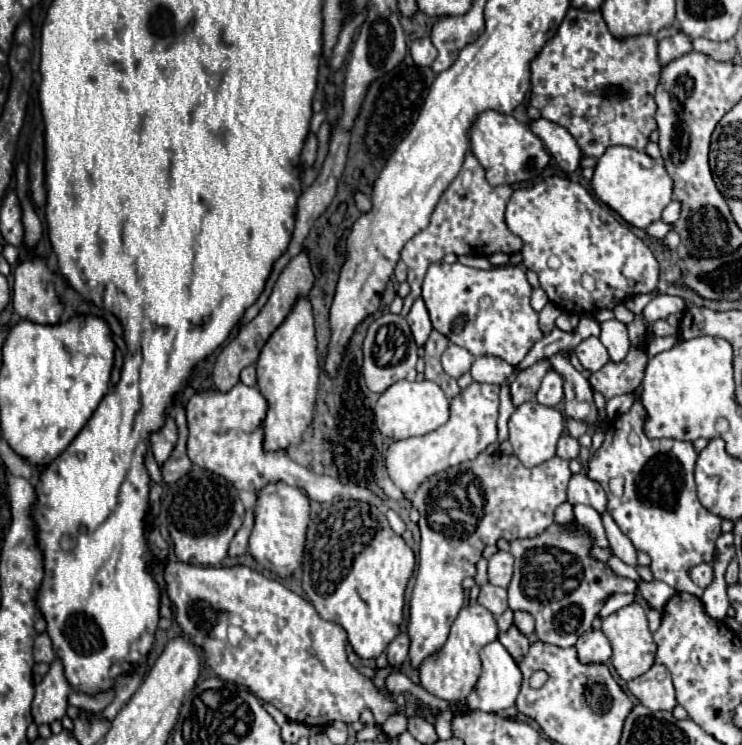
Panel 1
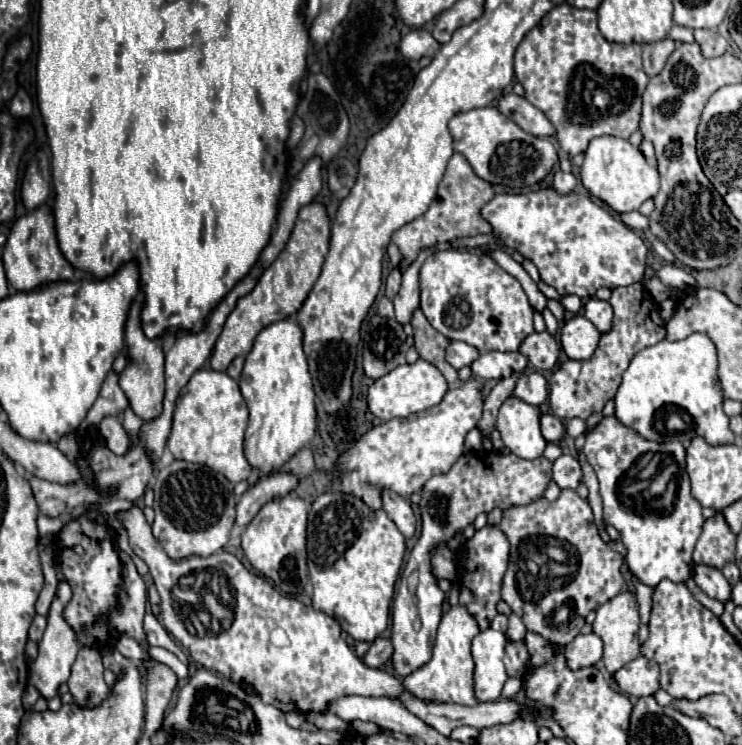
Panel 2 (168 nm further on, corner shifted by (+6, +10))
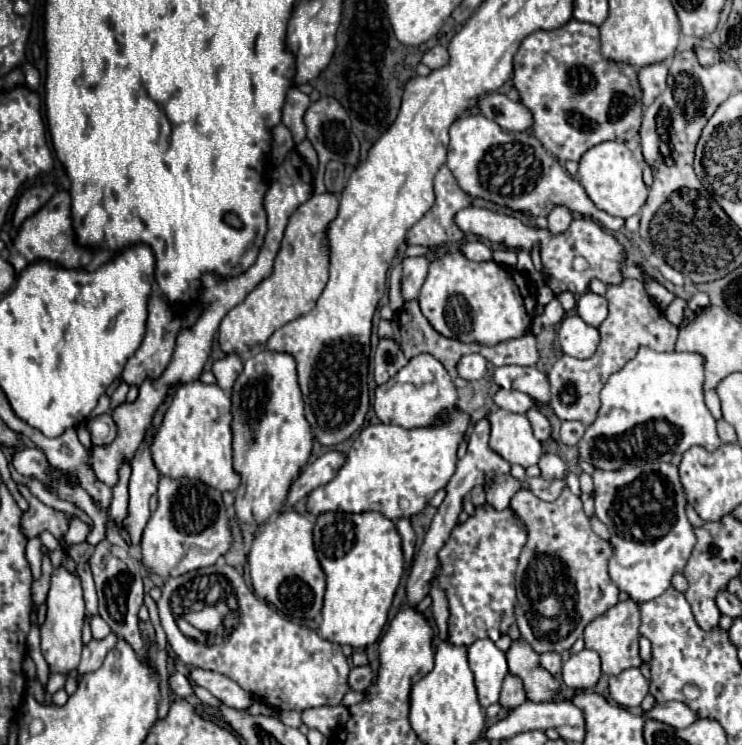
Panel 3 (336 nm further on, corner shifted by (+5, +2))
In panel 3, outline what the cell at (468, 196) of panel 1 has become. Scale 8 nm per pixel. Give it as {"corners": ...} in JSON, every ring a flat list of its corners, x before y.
{"corners":[[440,166,434,178,434,206,416,222,406,242,420,246,440,246,446,242,462,242,464,232,454,228,454,212,472,204,472,198,462,192,448,170,448,166]]}

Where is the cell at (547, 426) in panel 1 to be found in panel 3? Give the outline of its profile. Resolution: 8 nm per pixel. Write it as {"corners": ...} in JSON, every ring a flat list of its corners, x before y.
{"corners":[[502,408,488,412,492,426,490,448,510,464,520,464,528,468,536,464,542,456,542,446,532,434,530,422,524,414,514,414]]}

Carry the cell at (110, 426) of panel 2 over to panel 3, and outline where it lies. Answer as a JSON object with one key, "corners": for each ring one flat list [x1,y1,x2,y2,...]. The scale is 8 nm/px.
{"corners":[[100,414,96,418,90,418,86,426,92,434,92,444,110,444,110,440,114,440,116,436,114,420,110,414]]}

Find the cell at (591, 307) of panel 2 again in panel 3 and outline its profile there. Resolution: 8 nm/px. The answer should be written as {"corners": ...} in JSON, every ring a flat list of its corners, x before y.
{"corners":[[586,292,586,294,582,294,582,296,578,298,576,310,578,310,578,316,580,316,586,324,598,328,598,326,602,324,602,320,608,316,608,302,606,302,606,298,600,296,600,294]]}

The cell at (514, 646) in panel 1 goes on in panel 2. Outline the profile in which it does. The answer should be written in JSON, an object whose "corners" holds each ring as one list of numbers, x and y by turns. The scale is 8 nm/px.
{"corners":[[507,642,505,668,509,676,519,676,523,672,527,658,529,658,529,652,525,648,525,642]]}

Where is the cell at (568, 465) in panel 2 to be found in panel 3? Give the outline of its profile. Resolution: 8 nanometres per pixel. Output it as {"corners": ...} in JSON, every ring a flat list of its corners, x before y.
{"corners":[[542,454,542,458,538,460,538,468,540,468,540,476,544,480,564,478,568,474,568,466,556,454]]}

